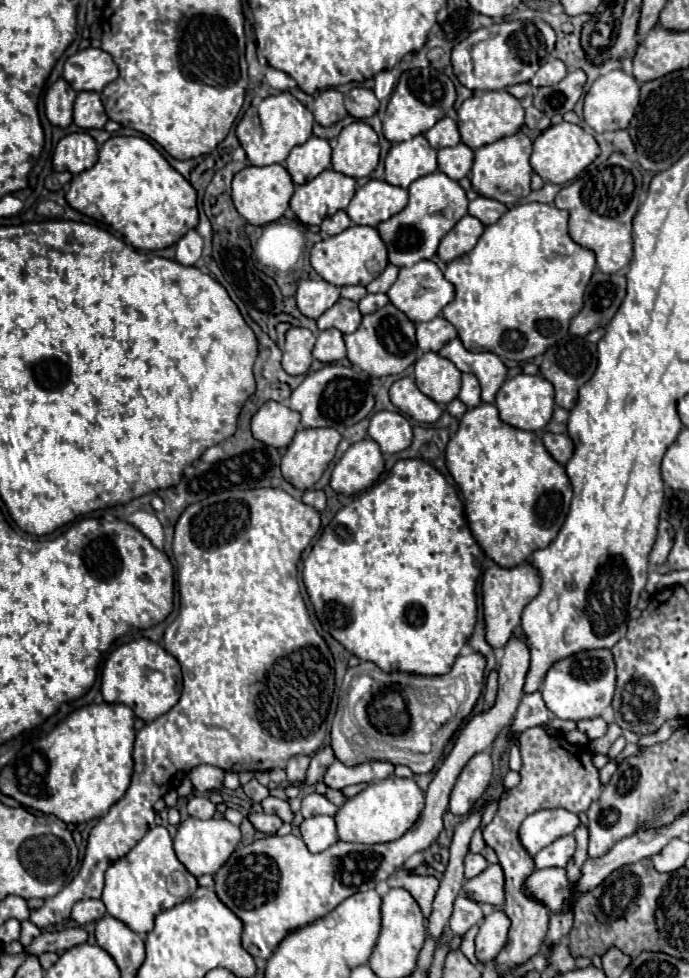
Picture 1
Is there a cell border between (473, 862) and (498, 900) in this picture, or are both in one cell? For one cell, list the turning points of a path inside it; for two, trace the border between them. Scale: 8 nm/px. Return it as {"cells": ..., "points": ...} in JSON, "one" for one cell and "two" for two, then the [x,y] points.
{"cells":"two","points":[[465,881],[471,880],[472,878],[479,876],[484,870],[486,870],[486,868],[489,865]]}

